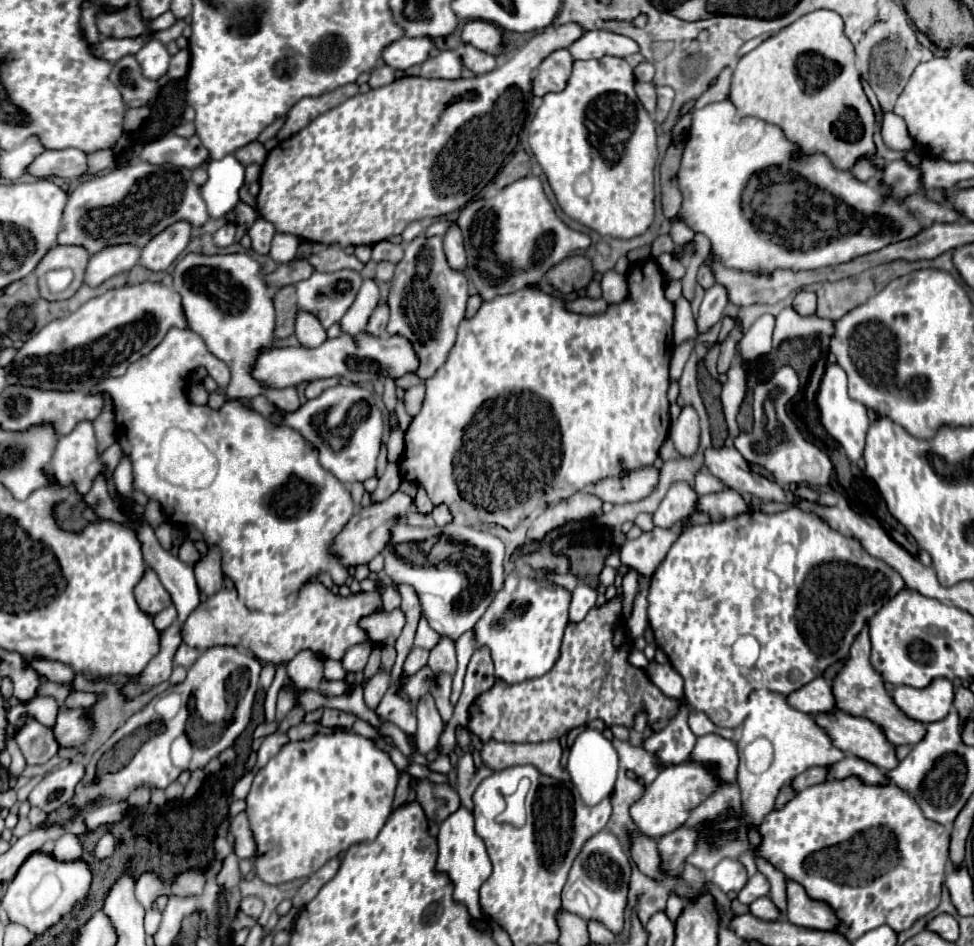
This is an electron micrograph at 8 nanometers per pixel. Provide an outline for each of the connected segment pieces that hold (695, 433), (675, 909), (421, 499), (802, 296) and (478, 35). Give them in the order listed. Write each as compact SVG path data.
M685 405L681 409L681 415L671 429L671 439L675 443L675 449L683 457L689 457L697 451L697 447L699 447L699 415L695 413L695 409L691 409L691 405Z
M671 895L669 901L667 901L667 909L665 909L667 917L675 923L679 919L679 913L683 913L683 909L685 909L685 901L679 899L677 895Z
M419 487L419 491L417 491L415 505L419 507L419 511L421 511L421 513L431 513L431 509L433 509L433 505L431 505L431 499L427 497L427 491L425 491L423 487Z
M799 291L795 295L795 299L793 299L793 309L801 317L815 315L815 293L811 293L811 291Z
M467 21L463 25L461 39L463 43L471 43L473 47L489 55L497 55L497 49L505 41L503 31L497 25L491 25L489 21Z

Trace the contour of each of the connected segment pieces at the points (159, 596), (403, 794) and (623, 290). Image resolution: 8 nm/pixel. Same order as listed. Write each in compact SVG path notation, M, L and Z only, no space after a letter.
M149 567L145 569L141 581L135 585L135 599L141 611L151 615L157 615L171 605L171 595L167 589L163 589L159 577L155 577L155 571Z
M403 771L401 779L399 779L399 785L397 785L397 793L395 793L395 807L399 807L401 803L405 803L409 799L409 795L411 795L411 781L413 781L413 777L407 771Z
M607 271L603 275L601 287L603 287L603 299L607 303L619 303L619 301L625 301L627 297L631 297L629 289L627 289L627 277L617 271Z

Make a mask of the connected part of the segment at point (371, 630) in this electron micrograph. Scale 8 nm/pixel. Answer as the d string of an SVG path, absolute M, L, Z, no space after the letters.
M395 609L391 613L387 613L387 611L373 613L365 619L361 619L359 625L367 631L369 641L373 641L377 645L393 645L405 625L405 613L401 609Z

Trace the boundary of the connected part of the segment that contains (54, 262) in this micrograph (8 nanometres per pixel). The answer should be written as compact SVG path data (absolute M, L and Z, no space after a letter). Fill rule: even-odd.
M57 245L57 247L49 249L47 255L41 259L41 263L39 263L37 269L35 269L35 275L37 275L37 279L39 279L41 295L43 295L47 301L61 301L61 299L73 297L73 295L77 293L77 289L83 285L87 261L89 261L89 253L87 253L87 249L83 249L83 247L63 247L63 245ZM63 267L67 267L67 269L73 271L73 281L71 281L69 289L61 291L61 293L51 293L49 287L47 287L45 275L47 275L47 271L51 271L51 269L63 269Z

